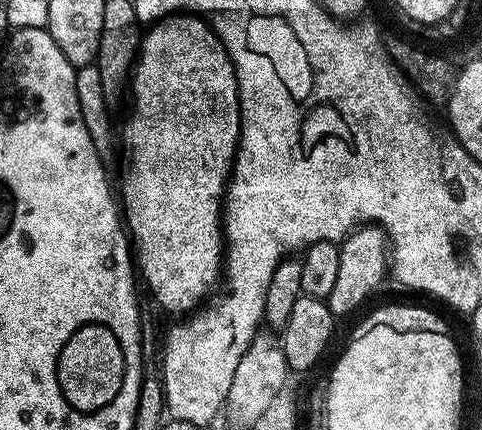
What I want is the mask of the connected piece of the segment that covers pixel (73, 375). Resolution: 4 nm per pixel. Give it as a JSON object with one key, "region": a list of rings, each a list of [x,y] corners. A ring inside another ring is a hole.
{"region":[[[83,324],[78,330],[70,336],[59,354],[59,362],[56,364],[56,377],[59,380],[59,386],[63,391],[72,408],[82,413],[92,413],[105,408],[113,399],[121,395],[123,384],[125,387],[126,376],[124,372],[128,364],[126,357],[122,354],[120,337],[104,324]]]}

